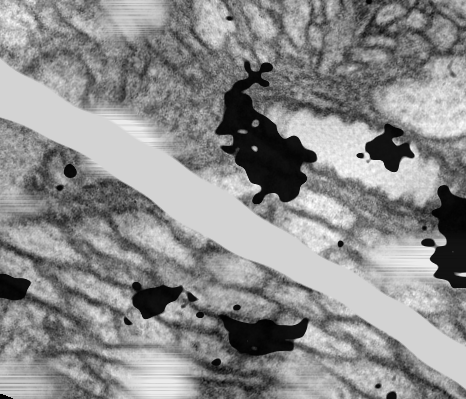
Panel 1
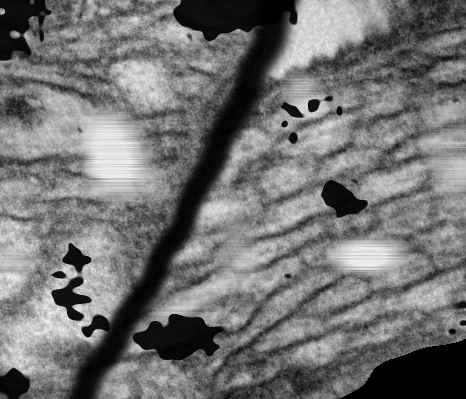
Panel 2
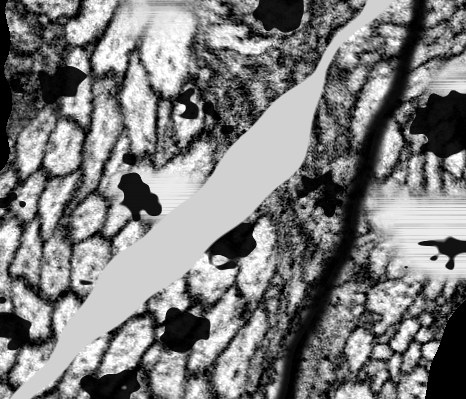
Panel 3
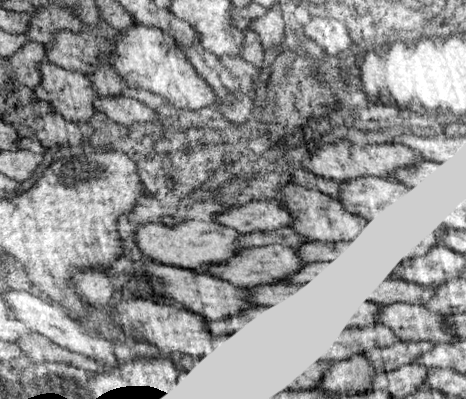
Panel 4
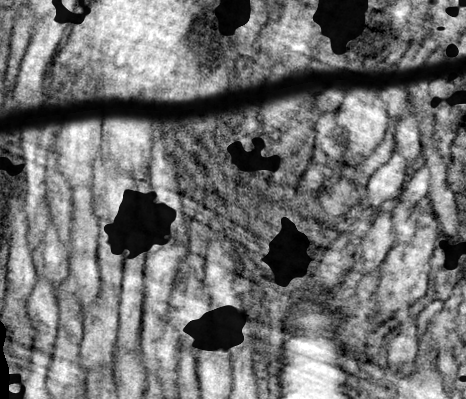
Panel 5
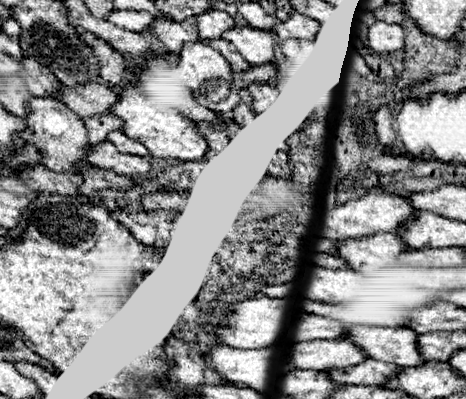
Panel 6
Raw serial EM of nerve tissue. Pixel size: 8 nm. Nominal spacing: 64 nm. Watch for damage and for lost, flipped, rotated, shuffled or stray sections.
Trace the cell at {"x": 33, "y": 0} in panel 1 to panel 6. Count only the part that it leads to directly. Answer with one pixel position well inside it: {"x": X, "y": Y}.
{"x": 60, "y": 136}

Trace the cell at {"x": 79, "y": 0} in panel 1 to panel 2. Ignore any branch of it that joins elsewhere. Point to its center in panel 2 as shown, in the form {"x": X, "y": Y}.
{"x": 46, "y": 169}

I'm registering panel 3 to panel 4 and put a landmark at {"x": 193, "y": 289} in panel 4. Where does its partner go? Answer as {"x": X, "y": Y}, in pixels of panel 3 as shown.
{"x": 118, "y": 55}

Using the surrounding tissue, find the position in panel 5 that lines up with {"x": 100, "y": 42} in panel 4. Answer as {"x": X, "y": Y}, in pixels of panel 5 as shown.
{"x": 340, "y": 61}

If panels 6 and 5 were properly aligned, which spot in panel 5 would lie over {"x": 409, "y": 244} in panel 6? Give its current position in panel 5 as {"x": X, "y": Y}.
{"x": 201, "y": 367}

